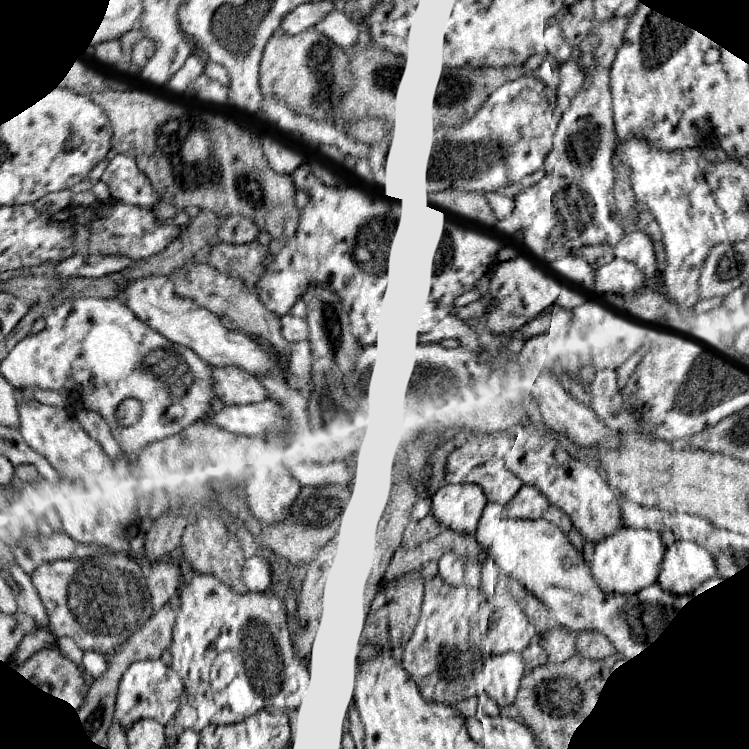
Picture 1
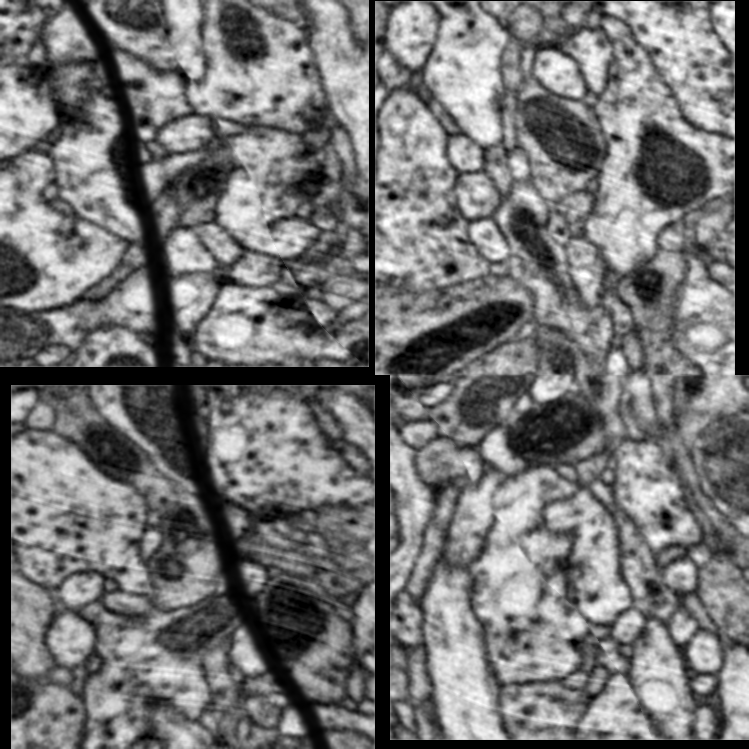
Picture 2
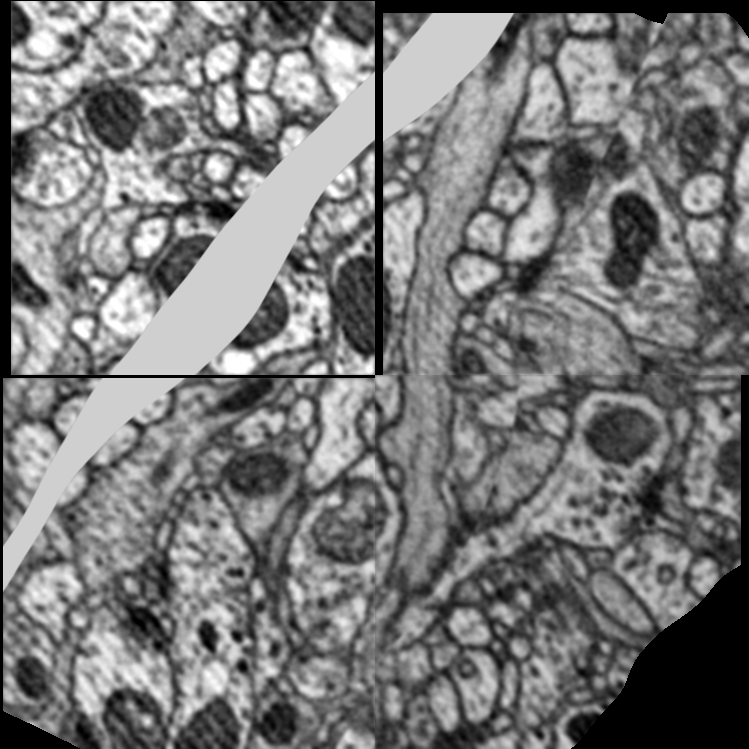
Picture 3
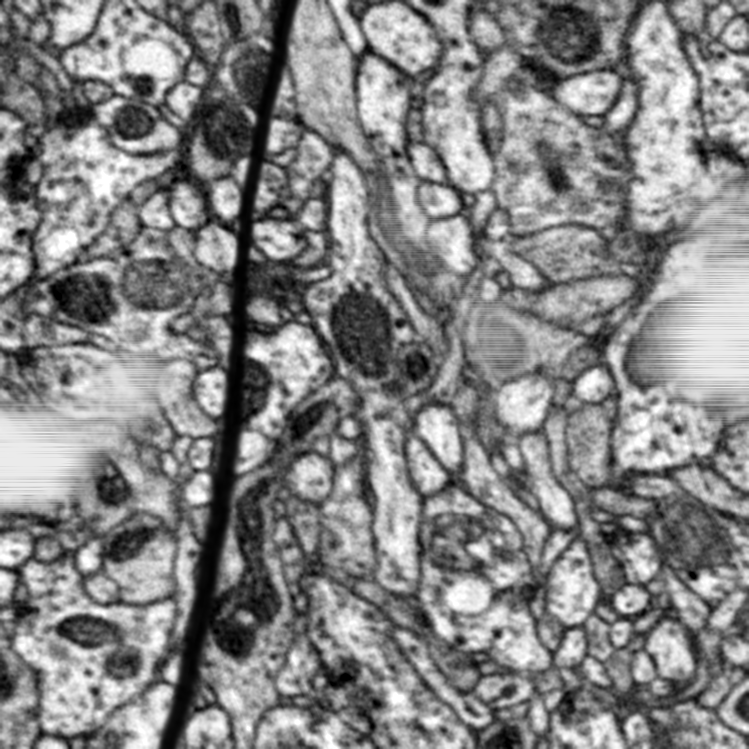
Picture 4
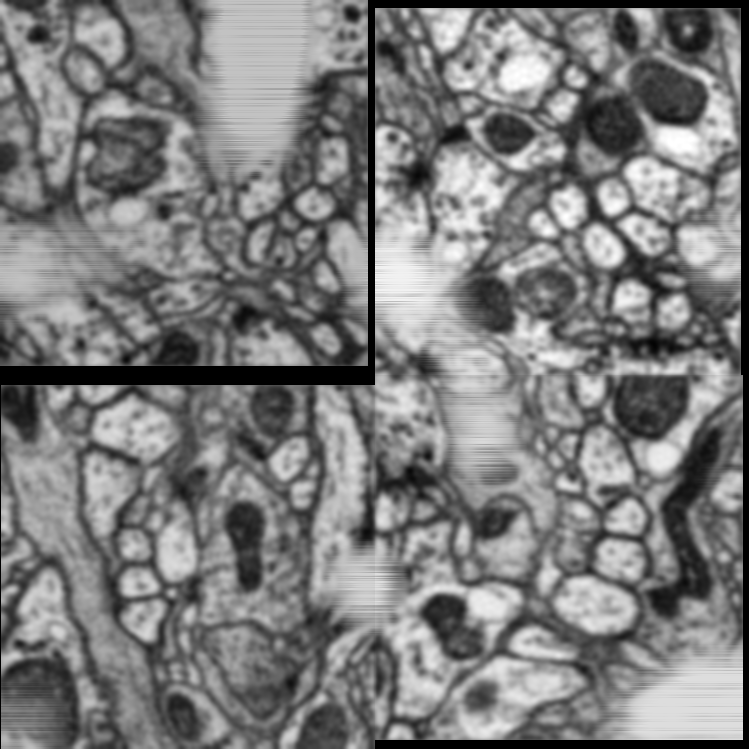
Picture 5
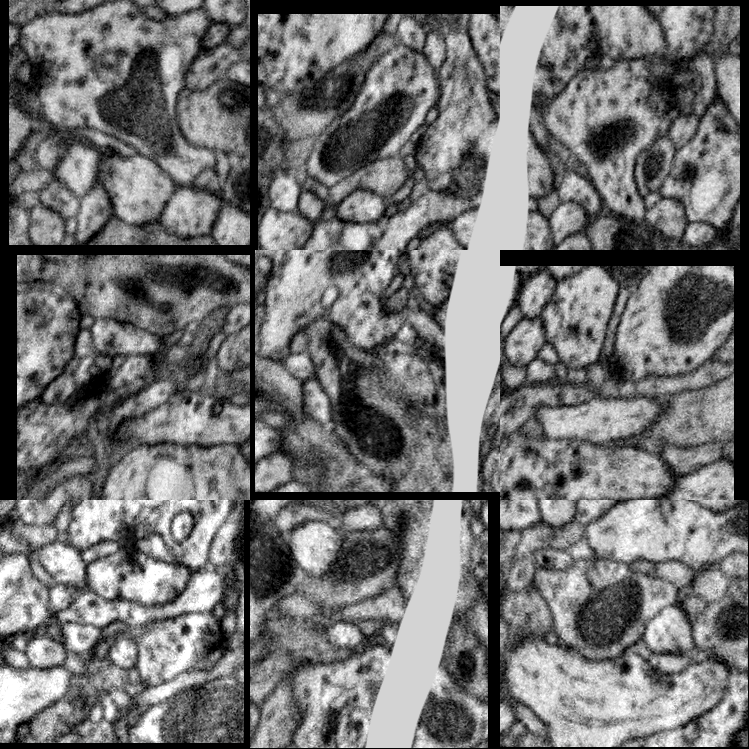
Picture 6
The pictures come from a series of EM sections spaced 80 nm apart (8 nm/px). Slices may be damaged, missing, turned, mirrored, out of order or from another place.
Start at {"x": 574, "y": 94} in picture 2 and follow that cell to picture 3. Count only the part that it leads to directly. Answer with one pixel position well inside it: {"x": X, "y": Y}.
{"x": 703, "y": 194}

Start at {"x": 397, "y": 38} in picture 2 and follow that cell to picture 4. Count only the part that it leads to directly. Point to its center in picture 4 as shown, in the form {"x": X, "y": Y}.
{"x": 395, "y": 32}

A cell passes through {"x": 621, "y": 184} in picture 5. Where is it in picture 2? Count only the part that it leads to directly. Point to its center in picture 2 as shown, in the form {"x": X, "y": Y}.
{"x": 228, "y": 251}

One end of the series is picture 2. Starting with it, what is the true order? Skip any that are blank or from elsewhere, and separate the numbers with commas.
2, 6, 1, 4, 5, 3

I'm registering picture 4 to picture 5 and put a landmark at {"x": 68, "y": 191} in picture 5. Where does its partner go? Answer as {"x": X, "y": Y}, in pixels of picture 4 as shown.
{"x": 408, "y": 572}

